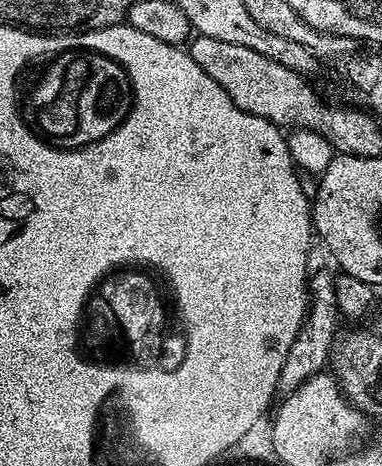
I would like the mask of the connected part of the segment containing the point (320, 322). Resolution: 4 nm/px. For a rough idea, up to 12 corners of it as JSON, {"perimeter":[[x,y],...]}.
{"perimeter":[[309,272],[308,314],[279,392],[331,362],[340,320],[335,272]]}

